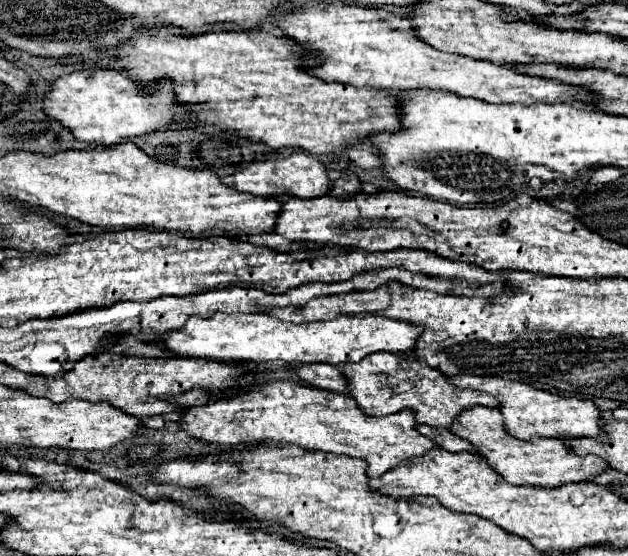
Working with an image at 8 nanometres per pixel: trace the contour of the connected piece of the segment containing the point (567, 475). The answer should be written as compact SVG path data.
M469 407L453 419L449 427L453 435L469 441L473 449L507 481L513 485L541 485L541 487L561 487L565 483L587 481L591 475L607 469L605 461L597 455L579 457L565 449L561 439L545 439L533 435L529 441L509 437L503 429L503 417L499 409L491 407Z

